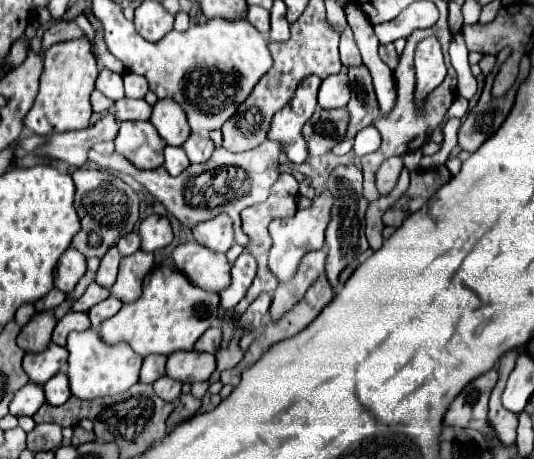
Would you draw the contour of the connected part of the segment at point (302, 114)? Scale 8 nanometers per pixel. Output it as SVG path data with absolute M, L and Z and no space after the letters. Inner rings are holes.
M316 75L304 77L290 103L274 115L274 121L270 125L268 139L282 141L284 153L292 163L304 163L308 157L308 145L302 137L302 127L312 117L318 105L316 93L320 83L322 79Z

